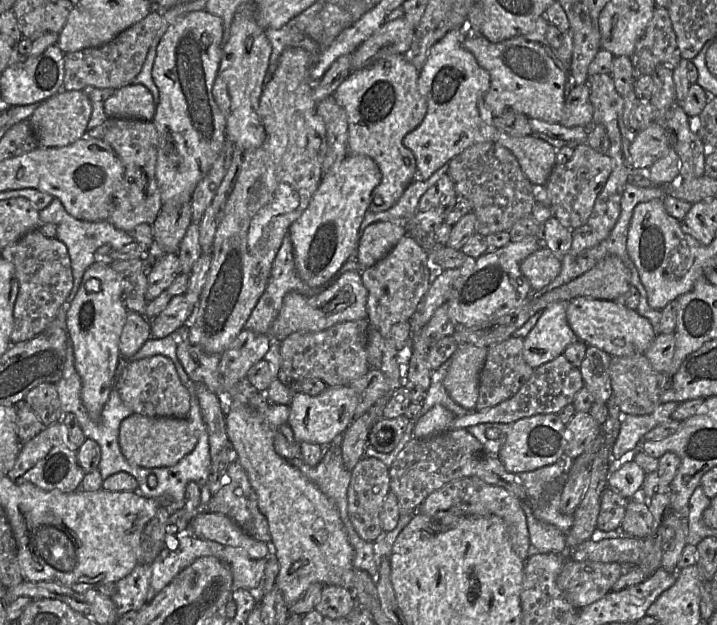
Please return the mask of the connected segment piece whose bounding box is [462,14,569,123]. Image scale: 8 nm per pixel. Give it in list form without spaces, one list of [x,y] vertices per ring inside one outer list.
[[[544,14],[537,20],[533,32],[499,43],[493,43],[483,35],[465,35],[463,47],[474,55],[478,64],[490,75],[490,88],[484,100],[495,116],[513,111],[550,123],[560,123],[563,118],[569,67],[557,57],[556,50],[546,39],[549,23]]]

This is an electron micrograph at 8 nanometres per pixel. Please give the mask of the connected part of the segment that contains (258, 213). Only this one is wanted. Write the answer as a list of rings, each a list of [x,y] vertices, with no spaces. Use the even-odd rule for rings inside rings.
[[[289,47],[281,54],[277,69],[273,73],[271,79],[264,85],[262,96],[260,98],[259,117],[264,126],[266,138],[260,147],[243,153],[240,170],[228,197],[223,218],[217,227],[214,236],[212,260],[207,281],[201,291],[198,304],[187,320],[188,339],[190,343],[202,348],[207,353],[221,355],[231,345],[237,335],[244,329],[244,325],[252,309],[266,289],[273,261],[279,251],[279,248],[281,247],[284,236],[288,233],[288,229],[291,224],[296,221],[308,207],[311,198],[313,197],[323,177],[322,163],[328,148],[327,135],[323,119],[317,113],[317,103],[314,100],[315,84],[311,81],[309,74],[310,65],[311,57],[308,51],[303,48]]]

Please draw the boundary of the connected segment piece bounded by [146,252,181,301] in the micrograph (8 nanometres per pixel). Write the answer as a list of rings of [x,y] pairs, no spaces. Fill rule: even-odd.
[[[176,252],[165,254],[160,262],[148,271],[147,301],[158,297],[173,283],[179,274],[181,274],[181,270],[178,254]]]

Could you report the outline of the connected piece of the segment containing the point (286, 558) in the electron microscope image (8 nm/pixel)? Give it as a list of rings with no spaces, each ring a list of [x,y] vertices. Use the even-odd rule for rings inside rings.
[[[258,394],[251,398],[248,404],[229,402],[225,425],[233,448],[233,458],[246,471],[257,495],[258,508],[268,520],[272,554],[278,560],[280,567],[276,586],[281,590],[288,606],[291,606],[314,583],[339,585],[350,589],[355,568],[353,565],[354,549],[348,541],[345,526],[335,505],[315,484],[274,449],[275,433],[280,425],[288,422],[289,414],[289,406],[270,402],[264,394]]]

